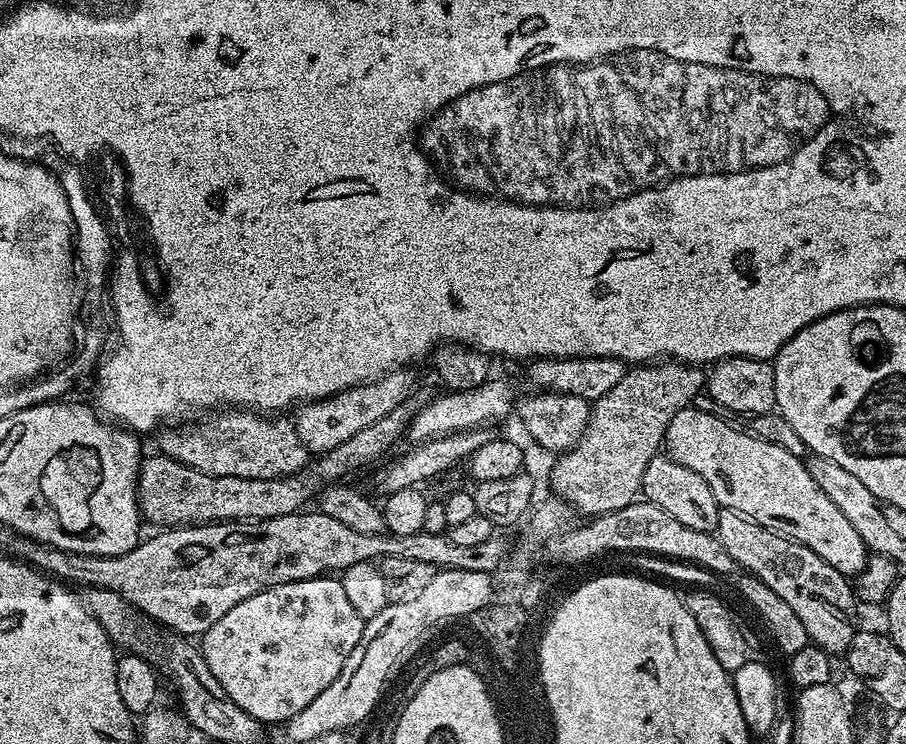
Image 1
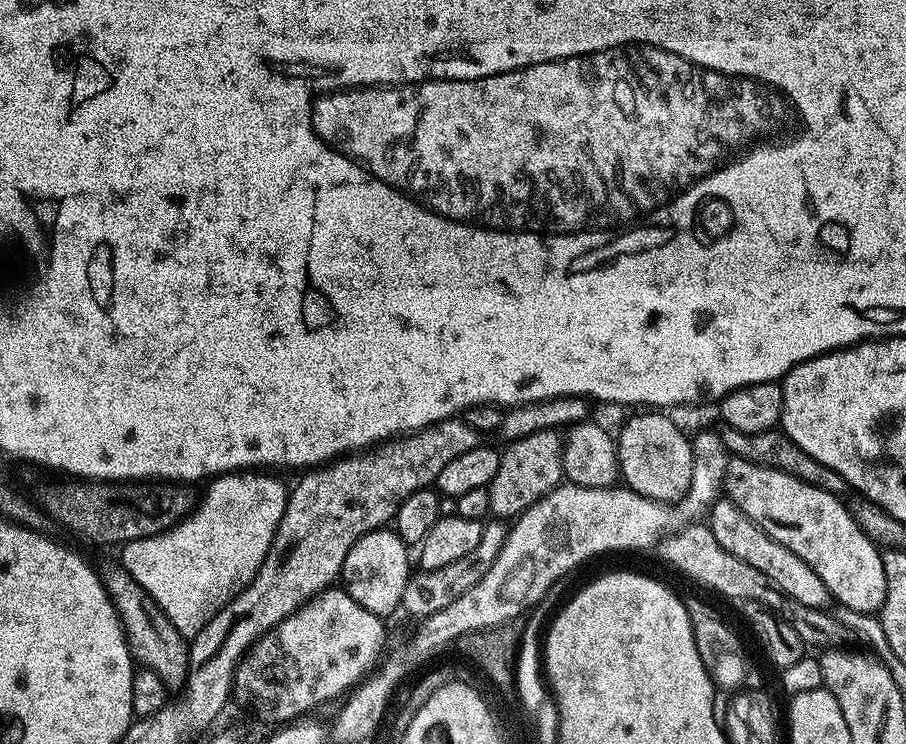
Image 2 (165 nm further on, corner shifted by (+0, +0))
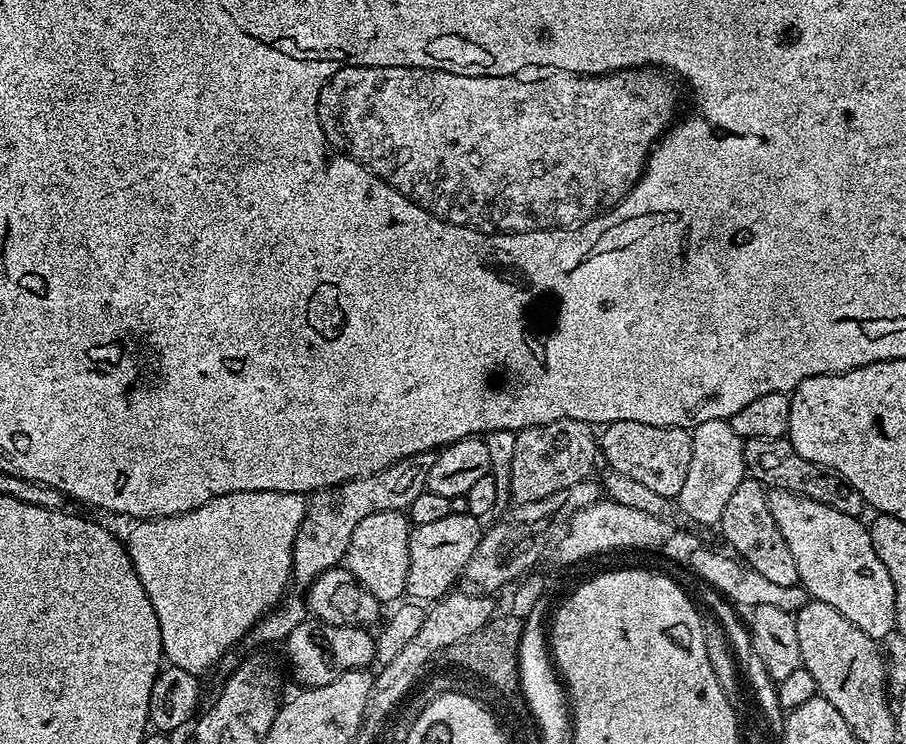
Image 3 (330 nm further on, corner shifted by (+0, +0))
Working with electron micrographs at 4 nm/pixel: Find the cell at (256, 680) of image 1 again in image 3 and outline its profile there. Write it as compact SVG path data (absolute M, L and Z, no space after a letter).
M306 618L294 630L290 630L282 648L288 655L288 668L301 689L326 686L342 674L364 670L378 656L378 640L367 627L354 624L326 624L323 620Z

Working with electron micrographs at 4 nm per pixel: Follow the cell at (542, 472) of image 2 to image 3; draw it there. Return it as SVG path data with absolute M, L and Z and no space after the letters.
M562 418L558 422L524 428L516 433L514 467L510 469L512 499L516 504L525 504L550 498L550 494L558 494L558 490L566 490L574 482L589 479L596 460L598 464L598 436L593 425Z

